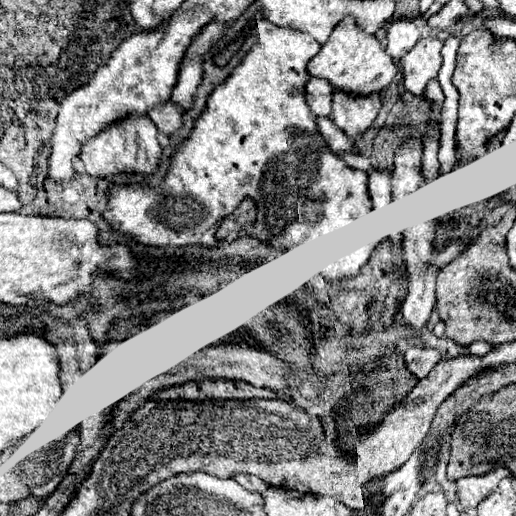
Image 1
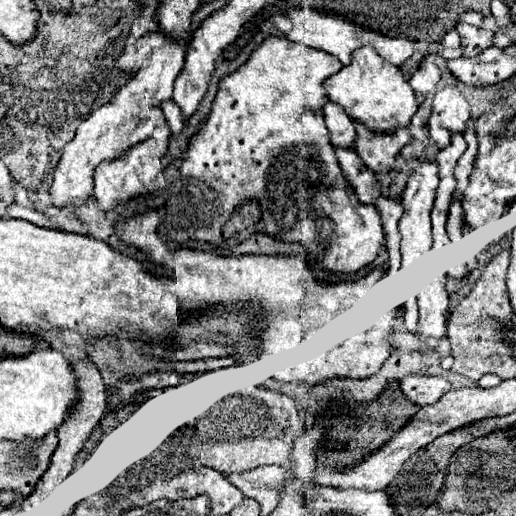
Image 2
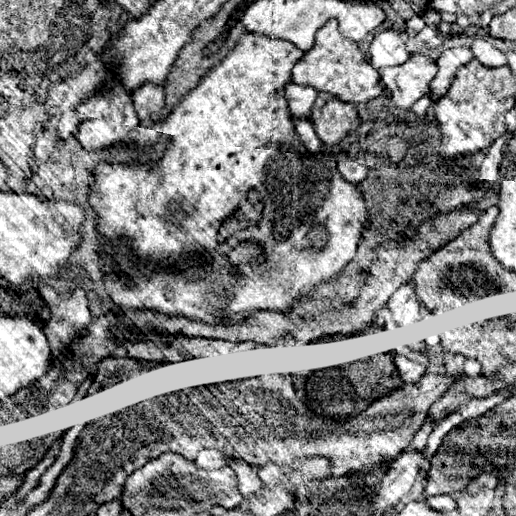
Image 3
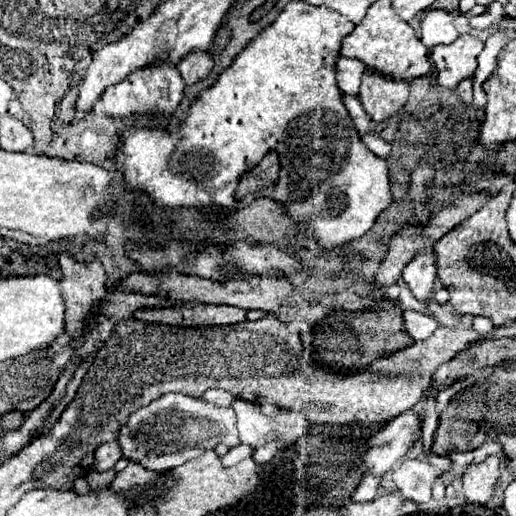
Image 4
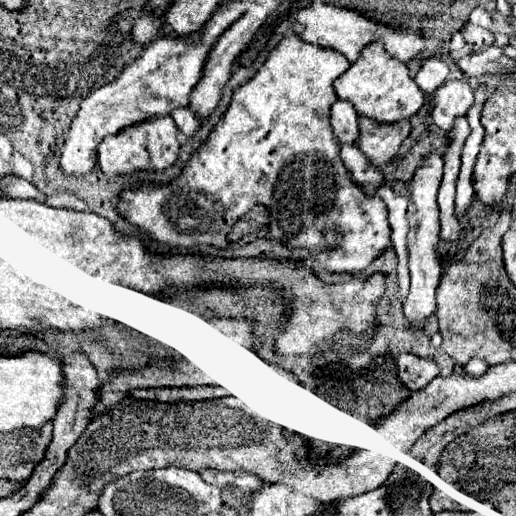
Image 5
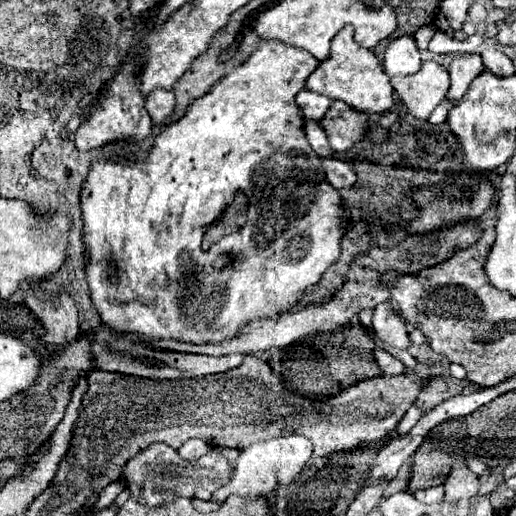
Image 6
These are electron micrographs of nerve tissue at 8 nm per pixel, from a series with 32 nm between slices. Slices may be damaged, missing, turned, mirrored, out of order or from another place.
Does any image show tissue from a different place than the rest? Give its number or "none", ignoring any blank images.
none

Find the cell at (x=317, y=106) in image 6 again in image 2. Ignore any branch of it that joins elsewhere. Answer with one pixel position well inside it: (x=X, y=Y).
(x=341, y=128)

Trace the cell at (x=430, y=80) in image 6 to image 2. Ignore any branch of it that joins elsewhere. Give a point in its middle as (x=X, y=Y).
(x=450, y=108)

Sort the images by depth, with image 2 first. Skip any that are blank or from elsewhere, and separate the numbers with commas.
2, 5, 1, 4, 3, 6

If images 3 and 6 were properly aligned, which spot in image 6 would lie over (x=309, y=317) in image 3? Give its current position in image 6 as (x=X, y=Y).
(x=289, y=322)

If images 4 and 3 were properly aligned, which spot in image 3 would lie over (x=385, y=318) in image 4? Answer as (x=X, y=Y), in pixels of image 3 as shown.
(x=377, y=365)

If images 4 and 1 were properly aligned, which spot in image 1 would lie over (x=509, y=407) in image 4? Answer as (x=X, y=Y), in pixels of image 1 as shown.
(x=515, y=427)

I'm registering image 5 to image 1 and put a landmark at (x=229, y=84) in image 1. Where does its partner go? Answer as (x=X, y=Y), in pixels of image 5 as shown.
(x=254, y=81)

